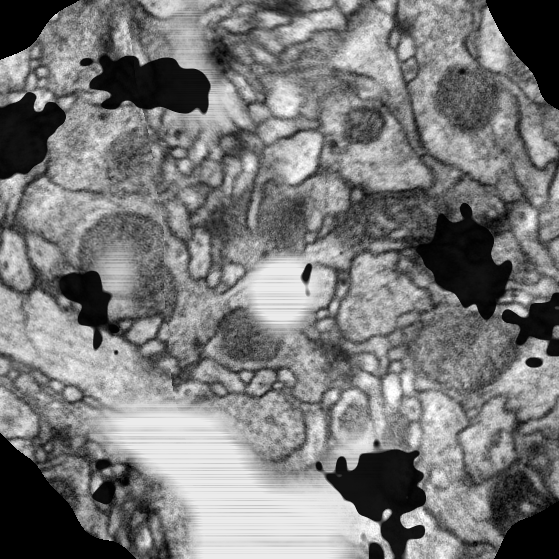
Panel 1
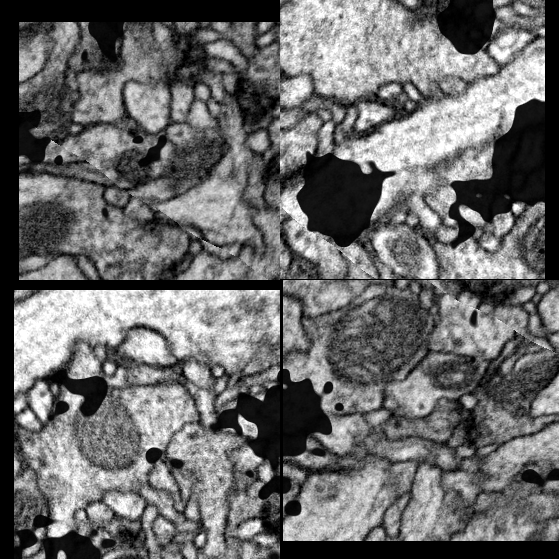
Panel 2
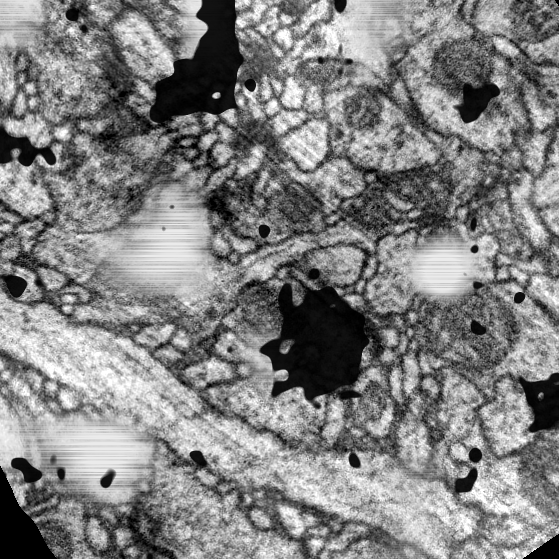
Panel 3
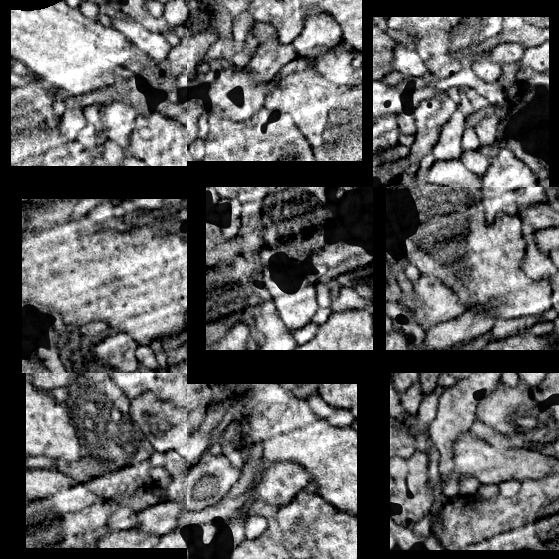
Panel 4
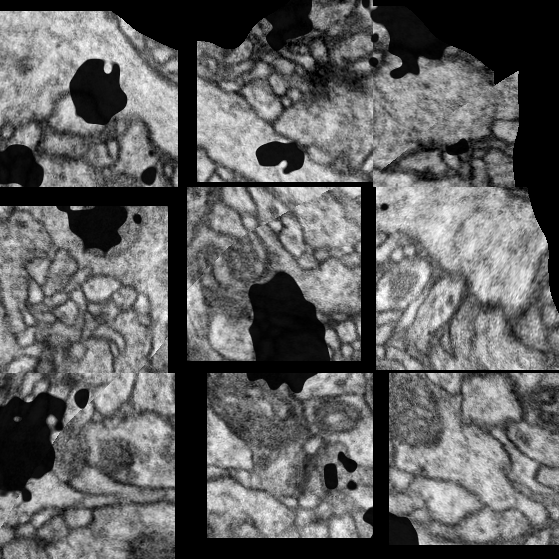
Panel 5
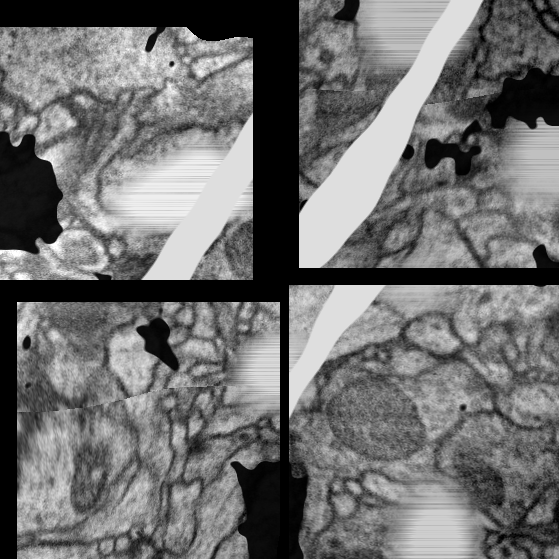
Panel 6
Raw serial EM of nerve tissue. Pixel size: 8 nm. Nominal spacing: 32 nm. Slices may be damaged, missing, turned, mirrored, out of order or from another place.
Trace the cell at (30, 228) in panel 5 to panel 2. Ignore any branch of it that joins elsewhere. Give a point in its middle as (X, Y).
(199, 454)

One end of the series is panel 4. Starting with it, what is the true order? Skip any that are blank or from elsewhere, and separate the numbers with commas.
4, 6, 1, 3, 2, 5

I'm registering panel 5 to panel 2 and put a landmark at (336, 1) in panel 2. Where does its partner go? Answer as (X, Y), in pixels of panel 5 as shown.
(429, 83)

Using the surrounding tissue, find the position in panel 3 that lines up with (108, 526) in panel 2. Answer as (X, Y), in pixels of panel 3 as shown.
(228, 226)

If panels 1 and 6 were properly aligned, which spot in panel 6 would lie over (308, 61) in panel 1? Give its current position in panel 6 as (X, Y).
(155, 436)

